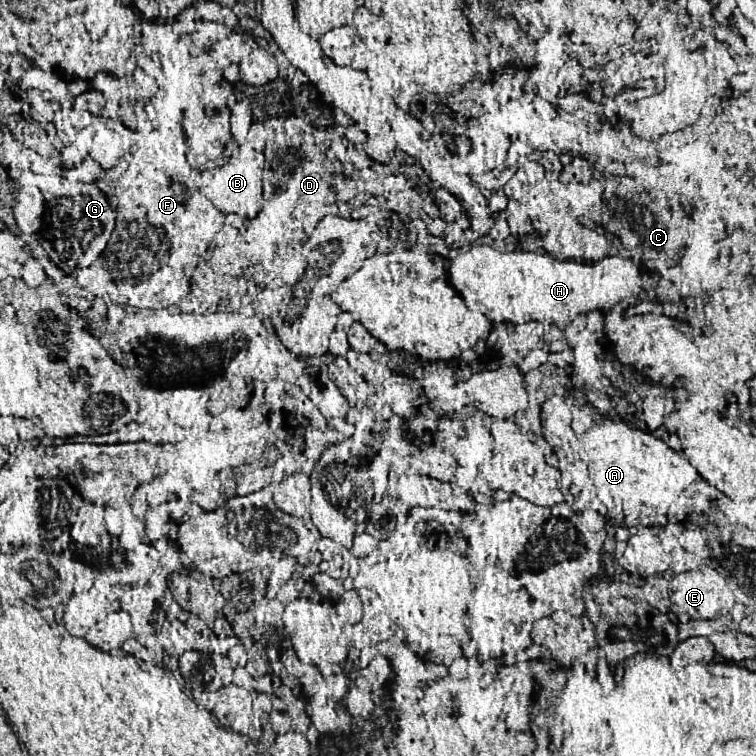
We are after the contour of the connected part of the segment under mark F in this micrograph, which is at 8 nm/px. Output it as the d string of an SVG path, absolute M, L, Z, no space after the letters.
M99 120L107 128L113 128L121 136L121 158L117 166L105 170L105 180L117 198L115 228L111 230L105 250L97 256L93 266L105 270L107 280L107 304L165 310L177 304L189 292L189 278L197 264L197 256L207 248L215 232L223 226L223 212L215 208L197 188L197 174L187 166L183 152L175 146L175 134L169 128L131 130L117 120Z

